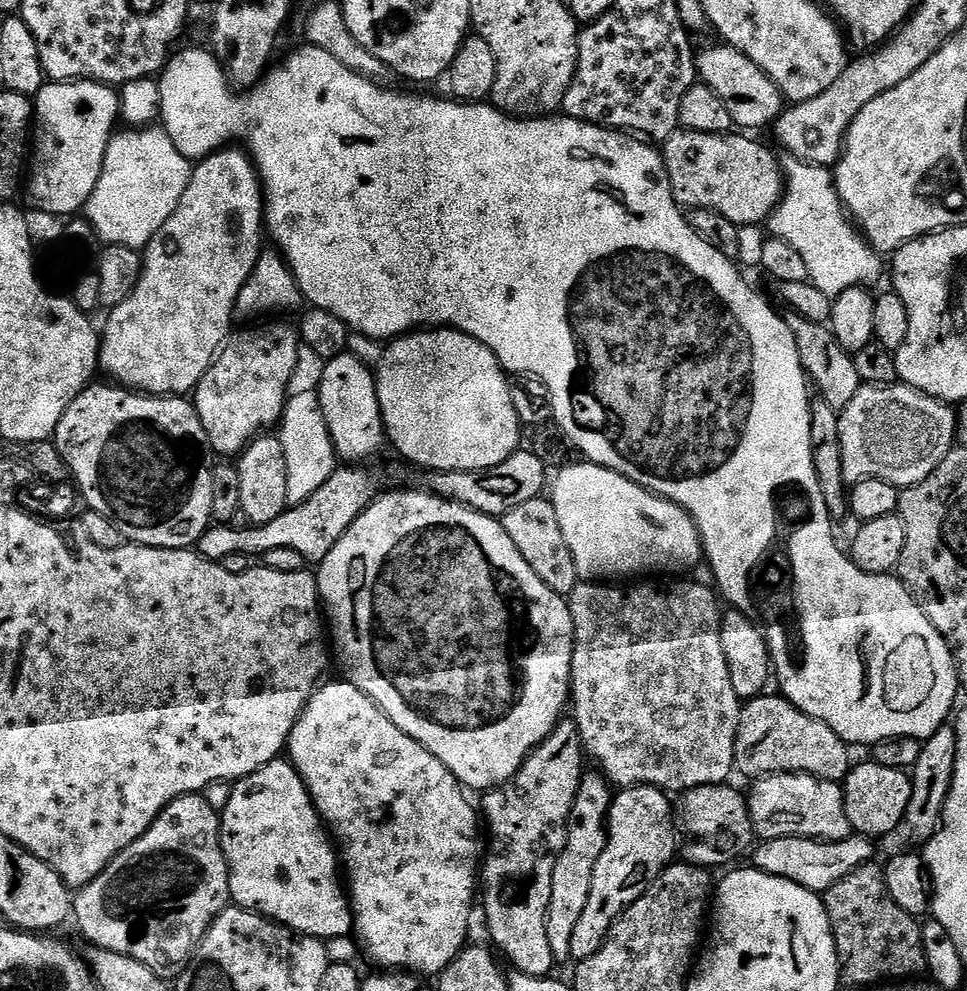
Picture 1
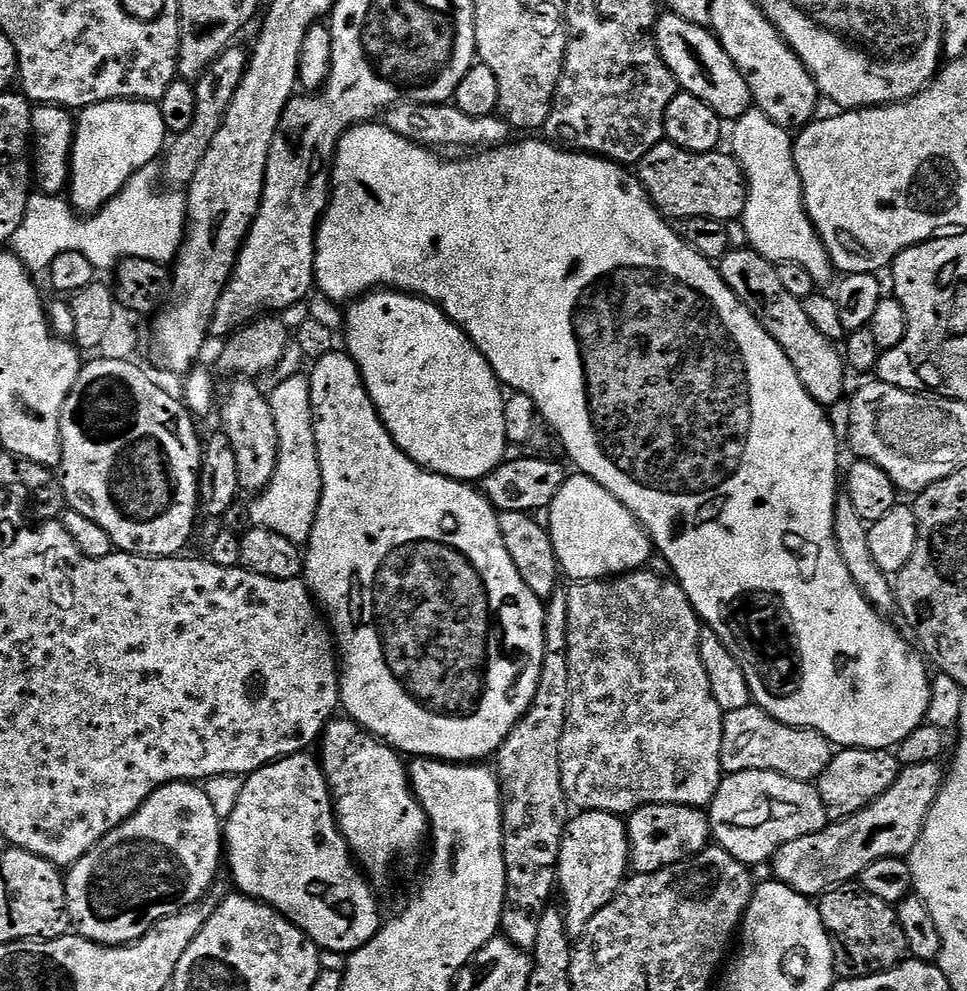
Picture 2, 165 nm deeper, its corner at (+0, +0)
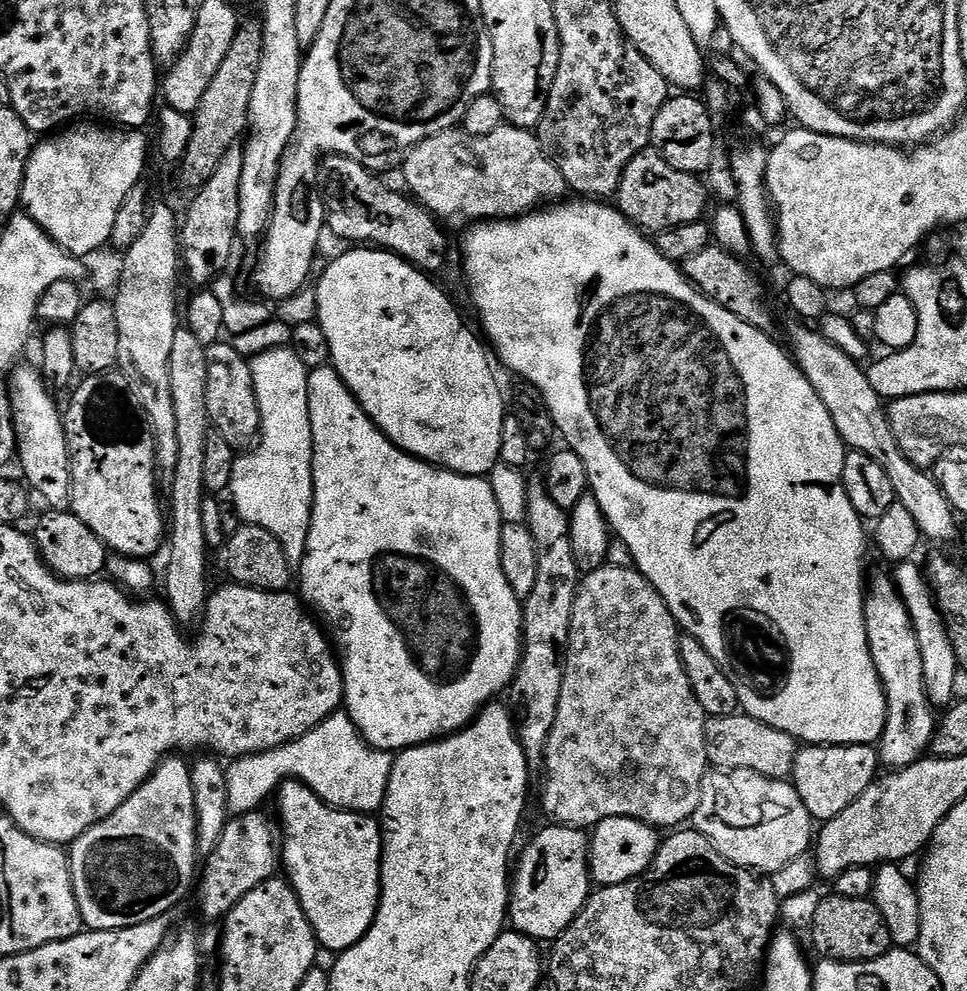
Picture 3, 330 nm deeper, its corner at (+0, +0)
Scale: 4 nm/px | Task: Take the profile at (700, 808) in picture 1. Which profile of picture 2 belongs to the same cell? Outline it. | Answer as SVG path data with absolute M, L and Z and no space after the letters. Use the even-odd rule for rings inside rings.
M647 804L631 813L626 820L628 826L628 854L630 864L637 873L657 872L671 864L697 856L712 840L712 823L708 821L707 811L682 806L681 804Z

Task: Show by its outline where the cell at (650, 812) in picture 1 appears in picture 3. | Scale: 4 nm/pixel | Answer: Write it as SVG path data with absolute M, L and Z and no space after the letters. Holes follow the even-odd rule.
M549 823L548 828L544 828L528 845L524 848L524 853L520 856L520 861L515 861L514 864L514 879L510 884L510 924L513 929L517 932L521 932L523 936L528 936L532 940L537 942L543 942L543 940L548 940L547 942L555 942L558 937L564 933L569 926L574 922L574 918L578 918L578 914L586 906L589 896L592 895L594 891L594 885L592 883L592 874L588 871L588 845L590 843L590 836L587 831L581 830L579 828L567 828L565 824L554 824Z

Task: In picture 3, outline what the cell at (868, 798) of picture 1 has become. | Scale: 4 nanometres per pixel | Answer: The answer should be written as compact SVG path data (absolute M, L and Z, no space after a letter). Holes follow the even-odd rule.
M814 744L797 751L790 782L806 806L813 821L832 820L850 806L878 778L880 753L870 744Z

